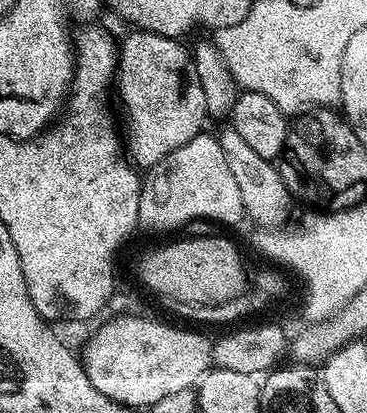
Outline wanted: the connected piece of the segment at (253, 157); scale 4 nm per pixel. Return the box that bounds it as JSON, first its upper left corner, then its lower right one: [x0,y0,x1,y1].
[218,127,294,231]

